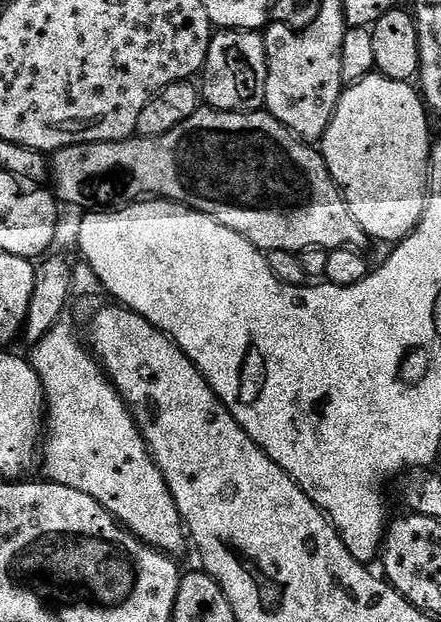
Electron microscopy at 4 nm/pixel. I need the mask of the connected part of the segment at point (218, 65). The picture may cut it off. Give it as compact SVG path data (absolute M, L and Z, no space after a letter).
M220 30L213 33L212 43L202 71L202 98L213 110L254 114L265 109L266 48L263 33L254 30Z

